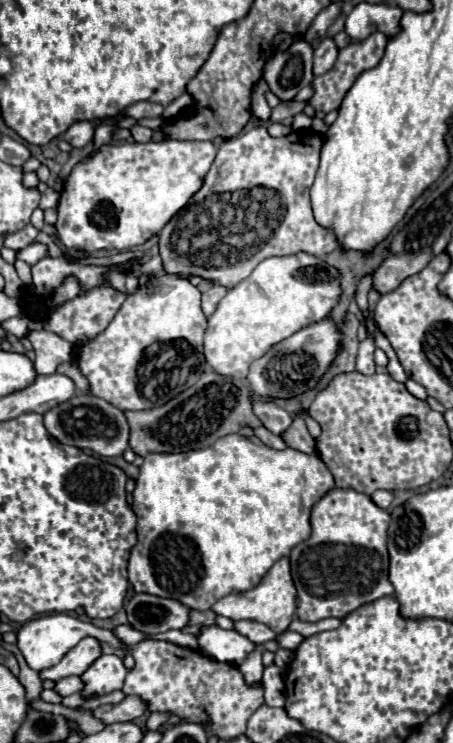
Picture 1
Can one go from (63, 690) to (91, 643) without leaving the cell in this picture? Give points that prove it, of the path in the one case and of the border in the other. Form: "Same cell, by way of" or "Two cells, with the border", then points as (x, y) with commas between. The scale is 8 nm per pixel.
Two cells, with the border (56, 682), (58, 680), (62, 680), (62, 678), (67, 678), (68, 676), (81, 677)

